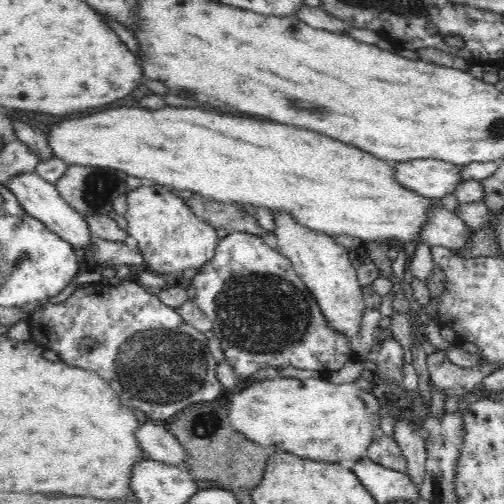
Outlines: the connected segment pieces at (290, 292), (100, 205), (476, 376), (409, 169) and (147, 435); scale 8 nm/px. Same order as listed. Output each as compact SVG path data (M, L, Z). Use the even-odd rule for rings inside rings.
M234 230L227 235L219 240L212 260L195 271L187 293L213 323L212 330L216 338L220 338L225 360L232 365L238 378L248 378L268 366L294 366L296 369L318 370L322 373L339 370L348 360L356 360L350 348L350 336L344 336L328 326L319 304L288 258L255 234Z
M69 165L66 174L55 183L60 197L73 207L84 219L93 215L108 215L113 210L113 202L126 193L128 175L120 170L100 167Z
M437 350L427 356L429 380L434 388L448 396L462 396L466 392L480 386L484 377L494 372L500 364L490 364L482 360L474 368L462 368L452 364L444 351Z
M417 158L404 162L395 161L391 164L396 172L394 179L398 180L402 187L426 198L441 199L448 194L454 194L456 186L460 186L460 182L464 180L460 179L458 165L441 160Z
M142 420L142 424L135 430L135 437L146 459L178 468L183 468L183 464L188 462L185 448L164 425L154 425Z

